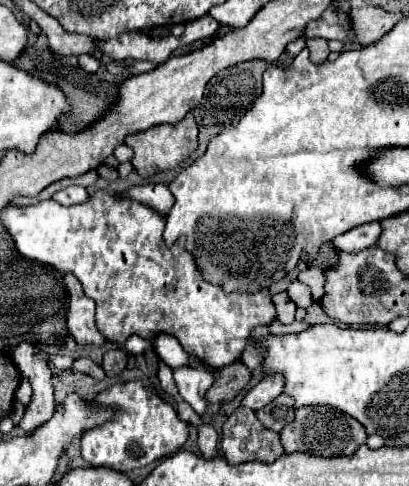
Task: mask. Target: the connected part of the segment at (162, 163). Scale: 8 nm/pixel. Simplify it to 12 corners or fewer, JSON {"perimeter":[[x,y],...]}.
{"perimeter":[[192,112],[126,136],[134,170],[152,178],[198,148]]}

